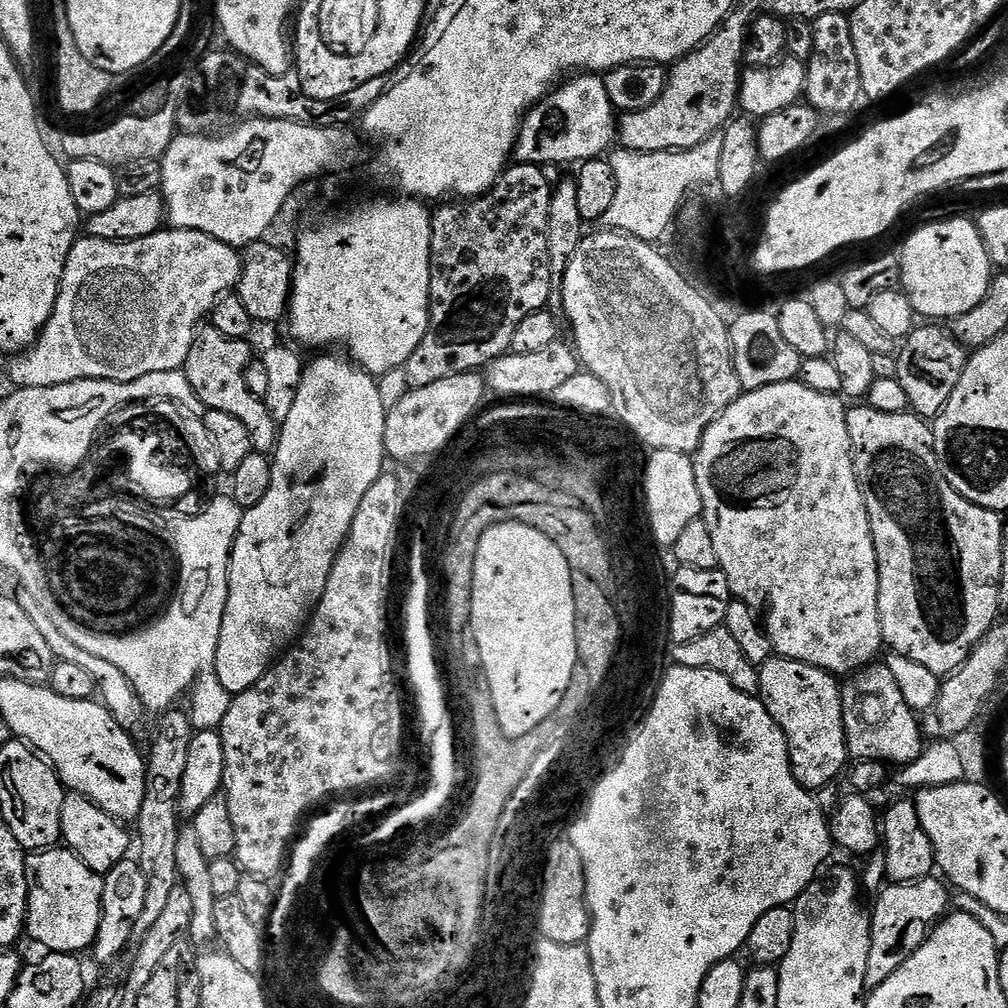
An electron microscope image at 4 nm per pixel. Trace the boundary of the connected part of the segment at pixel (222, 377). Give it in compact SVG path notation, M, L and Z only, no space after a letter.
M247 339L222 340L216 345L216 353L212 355L196 354L192 360L187 360L184 372L192 387L195 399L204 404L209 411L220 411L238 418L246 426L251 436L253 451L271 455L275 451L279 437L279 429L272 416L267 412L264 402L251 394L246 382L246 368L252 358L252 348Z

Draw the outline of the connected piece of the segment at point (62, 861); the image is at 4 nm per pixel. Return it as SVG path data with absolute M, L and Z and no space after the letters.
M53 846L29 855L26 932L48 952L84 954L96 943L104 878L67 846Z

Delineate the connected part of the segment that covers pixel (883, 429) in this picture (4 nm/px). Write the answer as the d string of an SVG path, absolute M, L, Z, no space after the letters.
M867 406L861 408L848 408L846 426L850 430L850 442L852 443L852 461L854 470L858 478L858 486L864 495L866 510L870 518L872 527L872 537L874 538L874 550L878 554L878 614L880 615L880 625L887 647L895 655L910 658L910 662L918 662L918 666L926 666L934 675L947 678L960 669L966 662L966 658L974 650L974 646L985 634L992 629L998 617L1001 615L1000 606L1000 579L1002 578L1002 534L1006 531L1006 524L1003 524L1001 513L991 512L988 508L978 506L962 494L958 494L946 482L946 478L940 469L940 463L933 450L934 438L932 429L921 417L911 410L898 413L880 413L876 409Z

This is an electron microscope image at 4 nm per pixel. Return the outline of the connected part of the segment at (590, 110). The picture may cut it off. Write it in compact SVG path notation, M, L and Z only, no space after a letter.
M576 74L565 79L546 99L539 100L520 122L520 136L516 139L515 159L521 164L573 164L579 166L585 160L594 160L605 155L611 144L618 140L618 113L606 94L603 75Z

